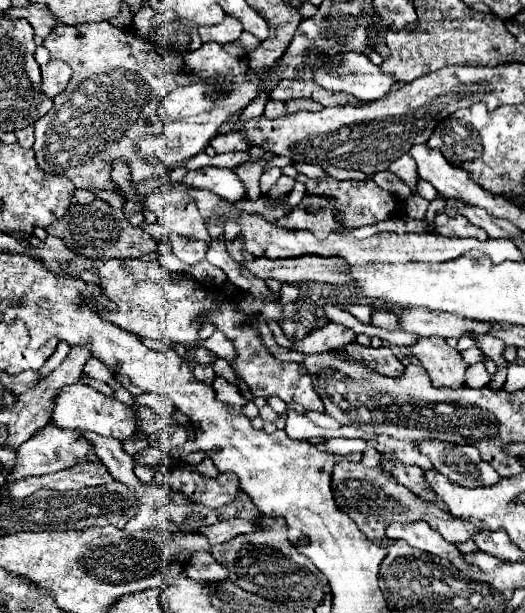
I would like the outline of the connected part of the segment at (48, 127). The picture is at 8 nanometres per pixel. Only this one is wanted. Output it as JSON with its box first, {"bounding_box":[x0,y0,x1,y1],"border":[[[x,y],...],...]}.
{"bounding_box":[33,22,197,190],"border":[[[97,22],[97,24],[77,24],[77,26],[65,26],[57,24],[51,34],[43,40],[43,46],[49,50],[51,58],[63,60],[71,66],[73,76],[65,92],[53,98],[53,108],[35,122],[35,144],[33,152],[37,158],[37,164],[51,174],[65,174],[75,188],[105,188],[113,190],[111,170],[113,160],[125,158],[131,168],[131,176],[135,182],[151,178],[155,174],[165,172],[165,168],[155,168],[143,160],[139,160],[135,152],[137,140],[149,134],[161,132],[161,122],[157,116],[157,108],[163,102],[163,98],[181,86],[187,86],[191,82],[197,82],[195,76],[187,72],[177,72],[179,58],[163,58],[153,50],[153,46],[145,40],[141,40],[137,34],[133,34],[131,28],[115,28],[109,22]]]}

